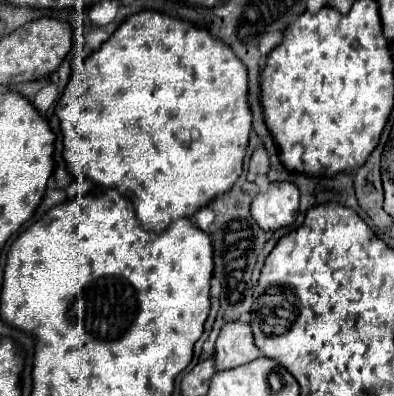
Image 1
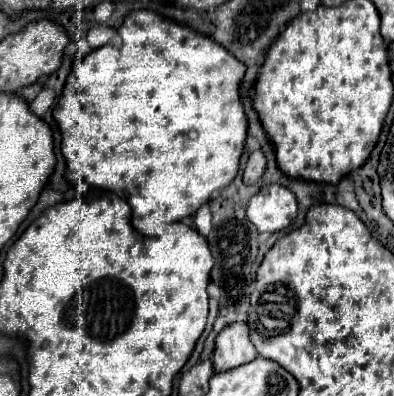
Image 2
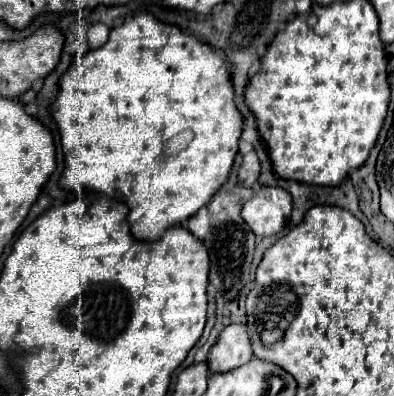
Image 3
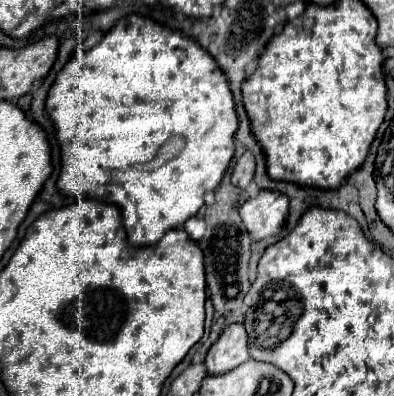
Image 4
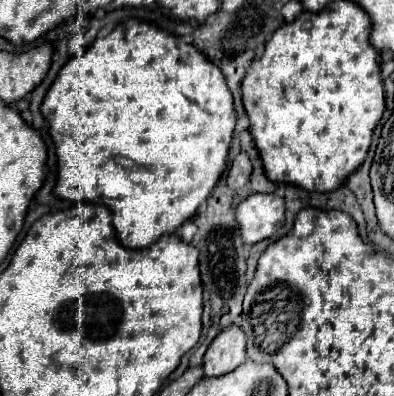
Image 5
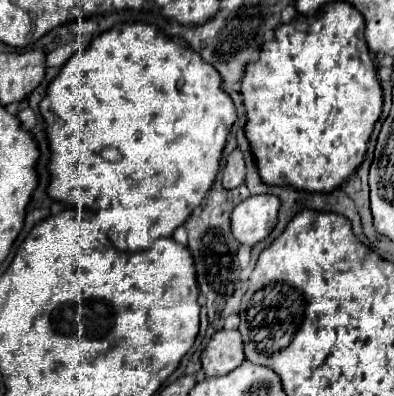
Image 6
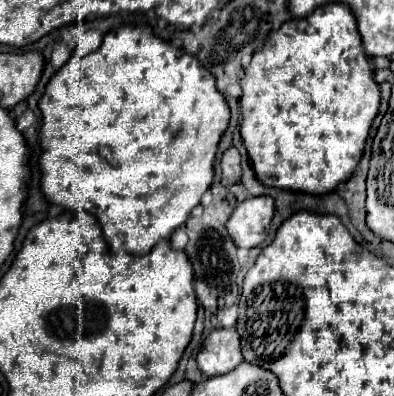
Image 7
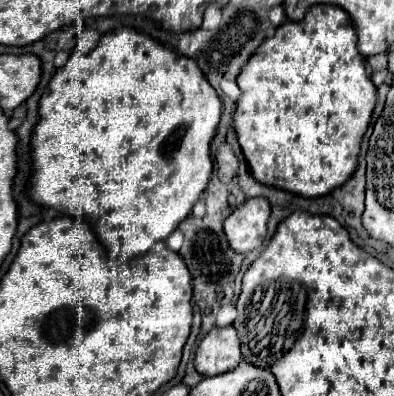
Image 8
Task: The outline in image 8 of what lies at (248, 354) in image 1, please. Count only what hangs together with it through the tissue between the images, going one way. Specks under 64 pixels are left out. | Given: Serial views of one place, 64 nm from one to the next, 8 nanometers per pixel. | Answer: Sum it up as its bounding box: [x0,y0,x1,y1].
[194,326,242,376]

